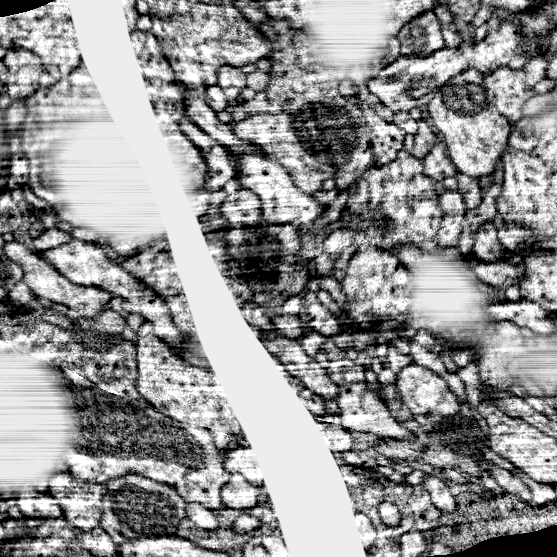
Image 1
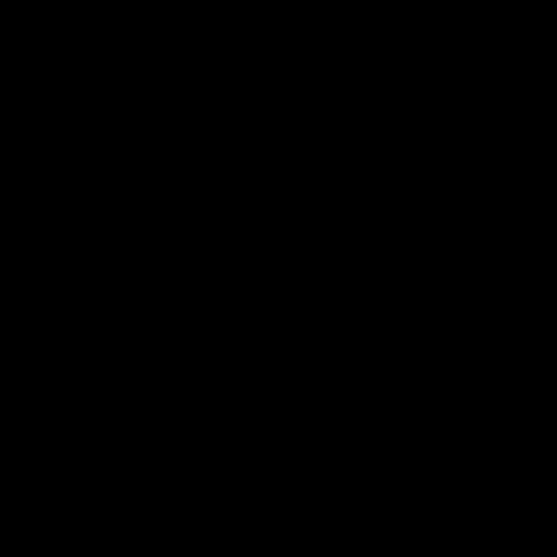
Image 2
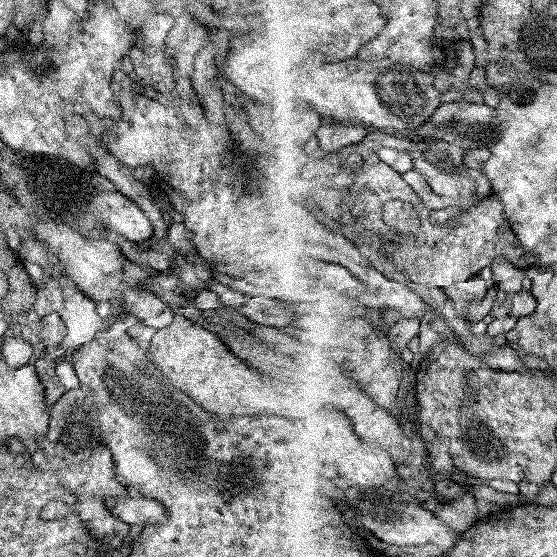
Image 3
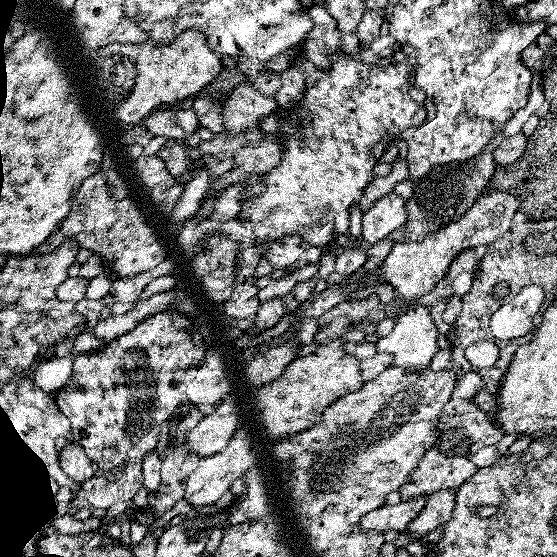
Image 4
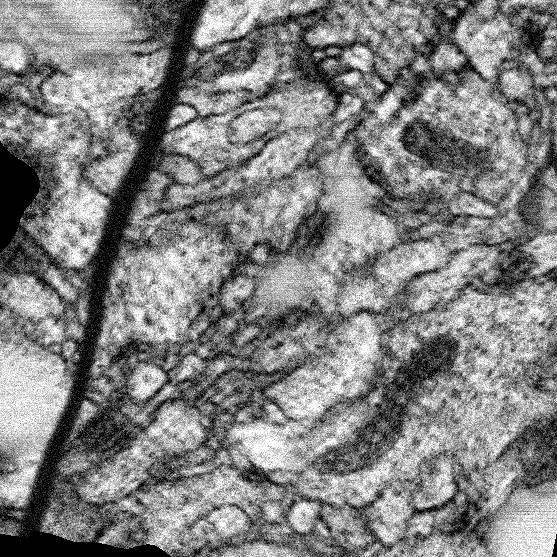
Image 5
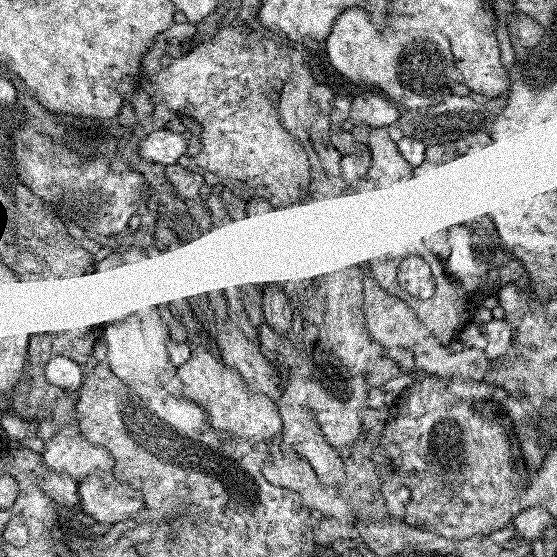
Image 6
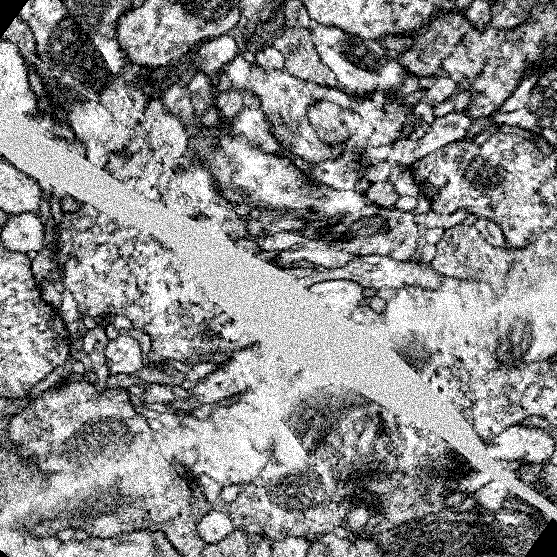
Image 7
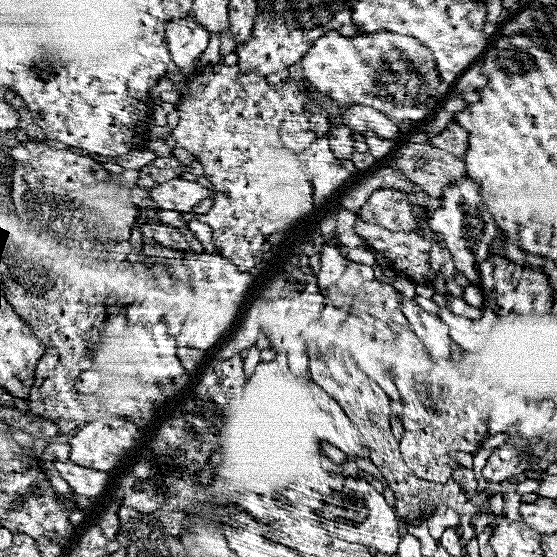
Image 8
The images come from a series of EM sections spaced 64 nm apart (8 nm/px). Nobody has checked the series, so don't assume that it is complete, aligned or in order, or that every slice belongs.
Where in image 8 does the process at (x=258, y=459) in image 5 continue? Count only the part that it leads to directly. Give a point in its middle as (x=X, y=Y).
(x=155, y=353)

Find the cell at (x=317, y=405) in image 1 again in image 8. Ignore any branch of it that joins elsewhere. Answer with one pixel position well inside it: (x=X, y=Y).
(x=178, y=318)

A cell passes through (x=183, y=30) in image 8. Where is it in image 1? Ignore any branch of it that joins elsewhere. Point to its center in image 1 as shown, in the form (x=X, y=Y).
(x=525, y=313)

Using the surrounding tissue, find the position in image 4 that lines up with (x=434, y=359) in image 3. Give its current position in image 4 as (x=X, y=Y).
(x=182, y=333)

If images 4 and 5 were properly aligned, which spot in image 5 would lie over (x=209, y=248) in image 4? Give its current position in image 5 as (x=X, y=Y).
(x=258, y=217)

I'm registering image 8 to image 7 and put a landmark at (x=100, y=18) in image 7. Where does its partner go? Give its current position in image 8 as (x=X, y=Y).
(x=321, y=20)

